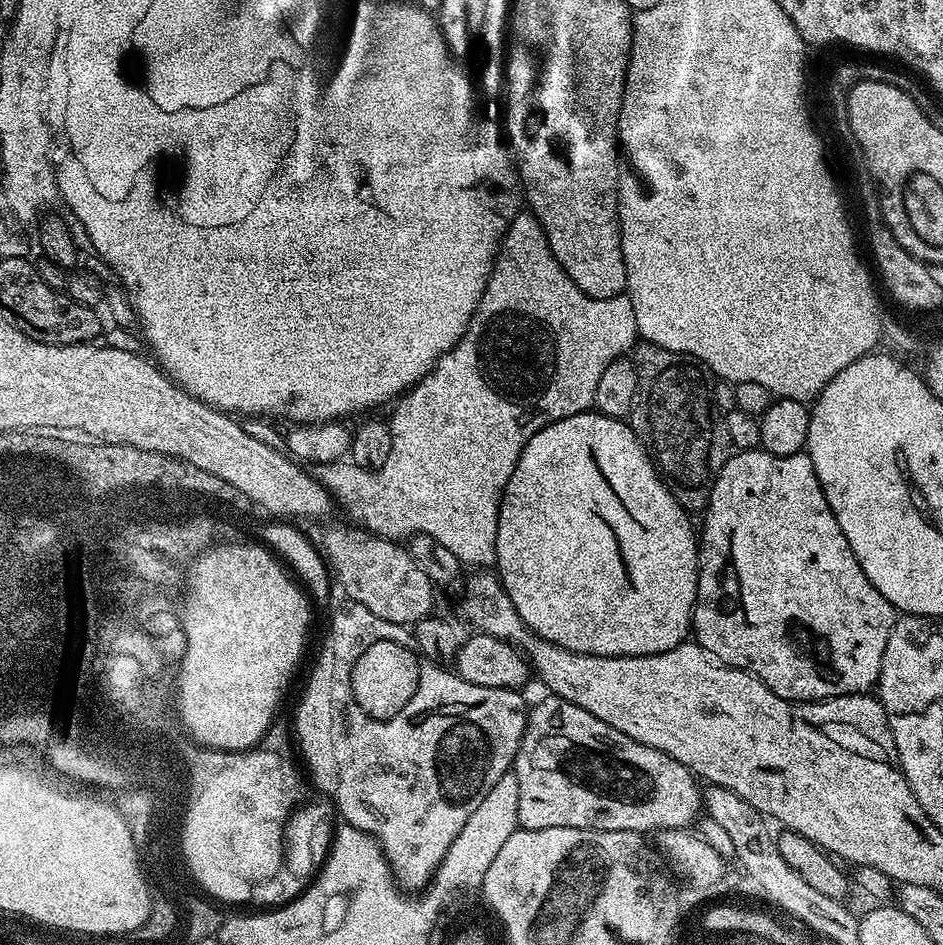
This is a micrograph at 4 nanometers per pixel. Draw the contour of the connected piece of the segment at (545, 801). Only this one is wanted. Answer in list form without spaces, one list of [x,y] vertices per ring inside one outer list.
[[[551,694],[545,695],[545,697],[545,700],[540,700],[536,705],[534,703],[531,705],[528,714],[528,731],[524,733],[524,741],[520,743],[520,749],[514,761],[514,775],[518,782],[518,818],[516,823],[519,827],[530,830],[546,830],[554,826],[570,826],[571,828],[589,828],[590,830],[626,830],[627,832],[639,832],[641,834],[651,832],[652,834],[663,829],[687,829],[688,823],[696,815],[701,815],[701,785],[691,770],[682,766],[682,762],[670,758],[670,754],[662,754],[662,750],[654,750],[642,742],[634,742],[634,738],[614,730],[614,726],[594,718],[594,714],[582,710],[582,706],[574,706],[574,702],[566,702],[561,696]]]

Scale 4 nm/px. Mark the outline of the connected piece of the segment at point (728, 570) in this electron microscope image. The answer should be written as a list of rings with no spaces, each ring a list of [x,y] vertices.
[[[763,450],[737,451],[729,455],[714,482],[702,519],[704,529],[698,532],[700,577],[696,587],[696,605],[692,607],[691,631],[695,643],[703,646],[708,655],[719,663],[751,672],[775,696],[781,696],[784,700],[815,702],[829,700],[832,696],[859,696],[877,687],[882,670],[882,654],[886,654],[886,642],[890,638],[890,630],[894,630],[896,625],[898,610],[890,601],[882,598],[882,594],[878,594],[870,578],[866,578],[862,566],[858,566],[858,558],[854,558],[854,550],[850,550],[850,542],[846,542],[846,534],[842,534],[842,526],[838,526],[838,518],[834,518],[834,510],[830,510],[822,494],[818,474],[814,474],[814,462],[810,462],[808,455],[796,452],[793,456],[775,456]]]

